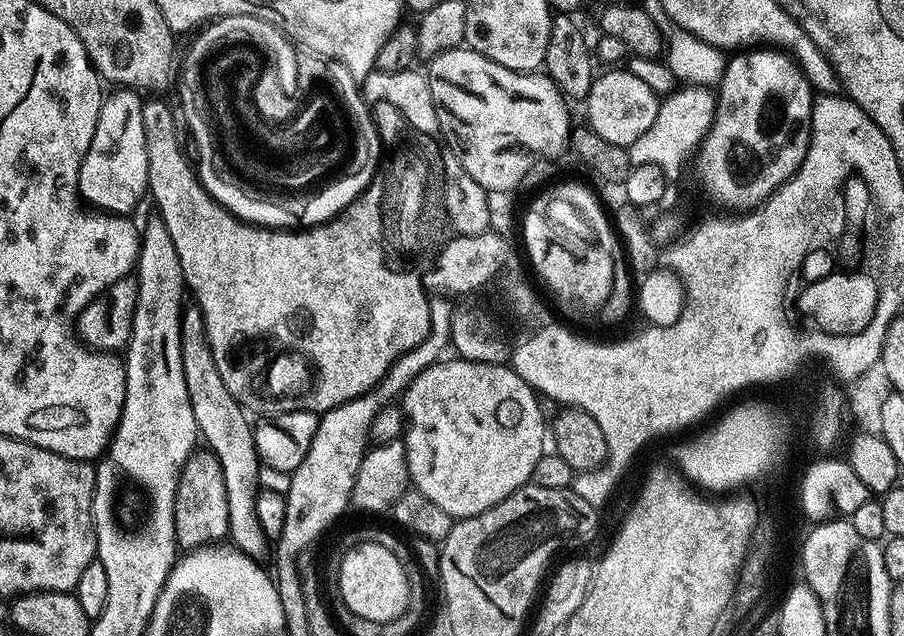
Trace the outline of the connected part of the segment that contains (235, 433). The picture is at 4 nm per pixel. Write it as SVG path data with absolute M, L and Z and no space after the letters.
M185 307L181 318L181 354L186 388L192 403L194 418L199 435L208 439L210 452L216 456L225 475L226 502L229 503L228 536L239 551L253 558L269 555L270 538L264 533L256 504L258 501L259 472L262 461L256 452L253 425L248 425L245 409L226 390L222 374L214 362L212 348L208 345L208 334L204 327L204 317L199 307Z

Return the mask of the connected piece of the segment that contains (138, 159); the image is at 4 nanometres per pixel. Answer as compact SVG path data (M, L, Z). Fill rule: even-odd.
M116 90L104 101L98 114L98 126L80 167L80 195L108 214L128 214L148 192L148 155L140 100L136 90Z

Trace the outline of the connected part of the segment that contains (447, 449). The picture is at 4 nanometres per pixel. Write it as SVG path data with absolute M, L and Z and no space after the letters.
M453 358L445 359L443 362L431 364L418 378L412 380L412 385L405 390L402 397L402 412L406 417L406 431L403 433L405 451L408 454L408 475L415 491L422 493L430 502L442 506L446 514L453 518L463 518L466 516L480 516L482 510L486 510L495 504L503 505L505 501L512 497L514 490L524 487L532 478L532 471L540 456L545 455L544 436L546 440L546 420L544 424L544 412L540 409L537 393L530 387L512 367L505 364L482 364L478 361Z

